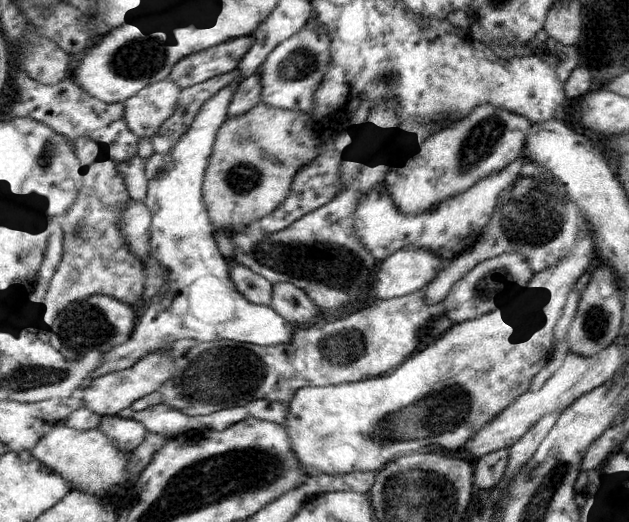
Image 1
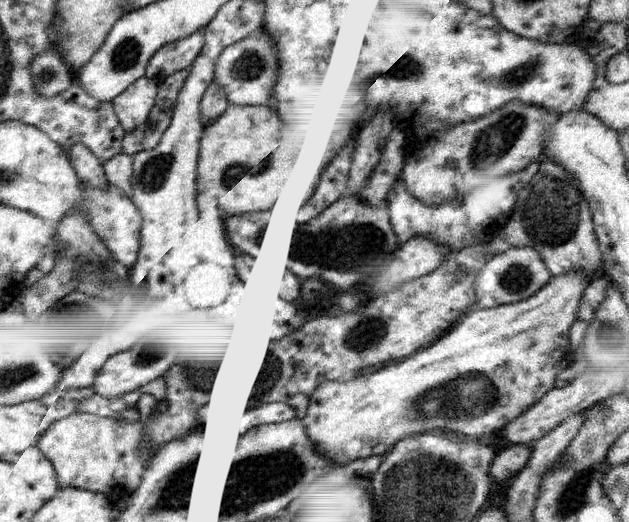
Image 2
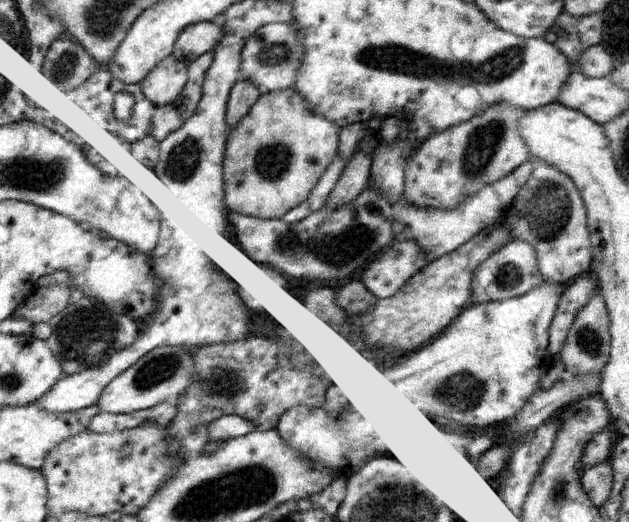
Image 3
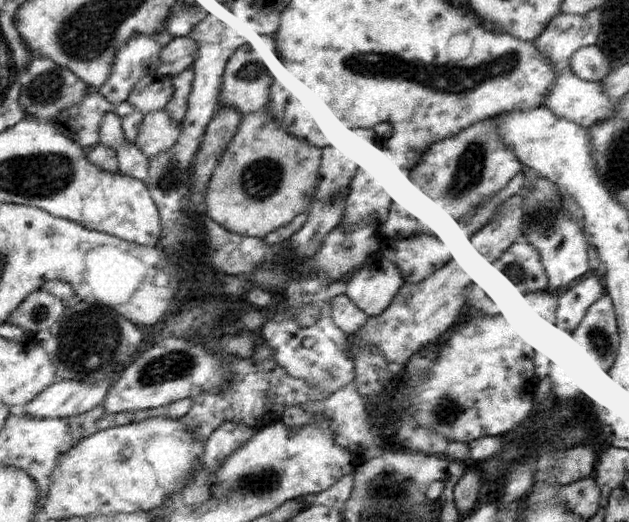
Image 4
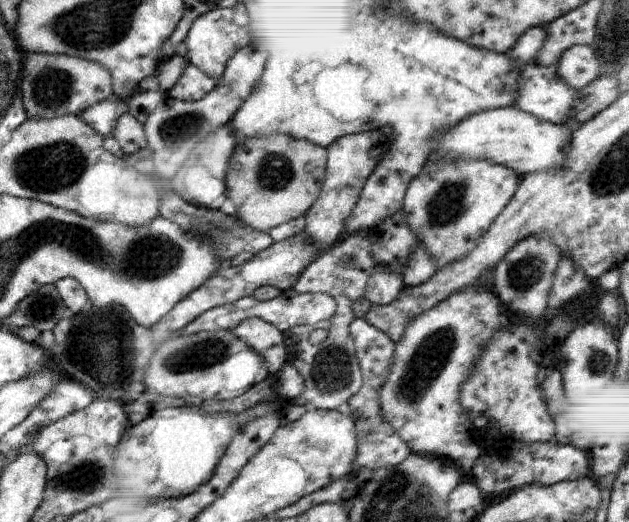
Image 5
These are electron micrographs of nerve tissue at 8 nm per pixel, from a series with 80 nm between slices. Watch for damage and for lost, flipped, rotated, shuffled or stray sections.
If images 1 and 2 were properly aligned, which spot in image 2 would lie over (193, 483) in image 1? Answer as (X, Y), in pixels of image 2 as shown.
(183, 483)

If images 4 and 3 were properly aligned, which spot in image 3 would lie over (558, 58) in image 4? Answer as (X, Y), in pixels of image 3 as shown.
(560, 55)

